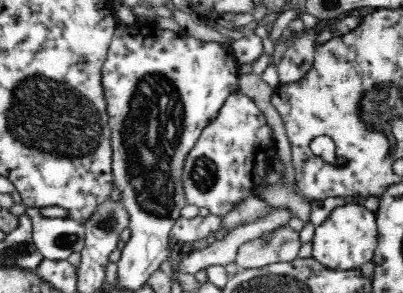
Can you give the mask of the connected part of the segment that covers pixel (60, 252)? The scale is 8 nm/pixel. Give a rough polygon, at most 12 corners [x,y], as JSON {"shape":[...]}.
{"shape":[[31,207],[32,239],[45,259],[85,246],[85,227],[69,216],[43,218]]}

